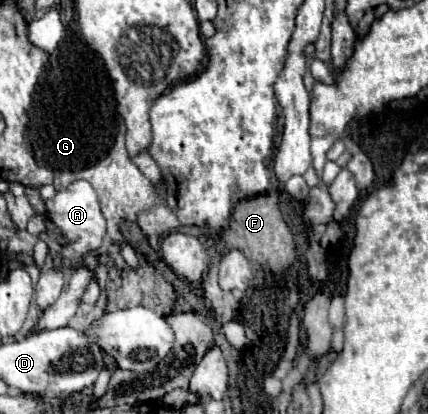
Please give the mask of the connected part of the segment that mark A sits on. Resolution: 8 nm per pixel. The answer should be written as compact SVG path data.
M74 180L64 190L56 192L54 198L46 202L46 210L50 220L58 226L62 236L66 238L66 244L60 250L60 258L68 258L74 268L84 266L84 258L92 252L96 252L104 240L106 234L106 220L100 212L98 202L94 202L94 190L88 186L86 180Z

